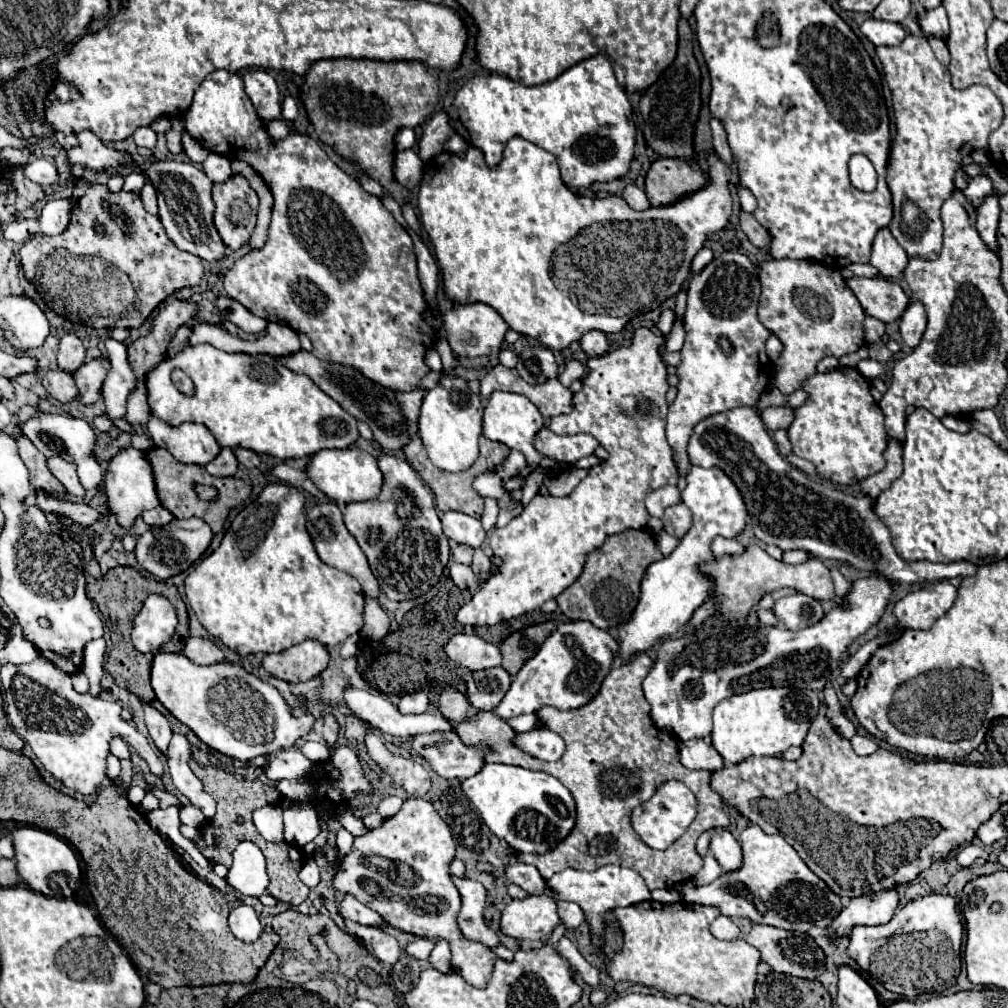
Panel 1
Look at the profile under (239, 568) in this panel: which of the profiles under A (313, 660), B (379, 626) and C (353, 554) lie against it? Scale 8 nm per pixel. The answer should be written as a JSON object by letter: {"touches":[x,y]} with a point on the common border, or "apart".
{"A":{"touches":[299,642]},"B":{"touches":[363,615]},"C":{"touches":[325,562]}}

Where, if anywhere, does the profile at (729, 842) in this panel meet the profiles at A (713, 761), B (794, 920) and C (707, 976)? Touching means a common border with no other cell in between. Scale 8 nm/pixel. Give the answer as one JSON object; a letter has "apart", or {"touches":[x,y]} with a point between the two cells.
{"A":"apart","B":{"touches":[741,855]},"C":"apart"}

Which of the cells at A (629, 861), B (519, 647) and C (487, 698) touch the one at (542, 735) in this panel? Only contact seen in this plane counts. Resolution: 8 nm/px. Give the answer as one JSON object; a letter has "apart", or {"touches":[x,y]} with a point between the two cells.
{"A":{"touches":[535,756]},"B":"apart","C":"apart"}

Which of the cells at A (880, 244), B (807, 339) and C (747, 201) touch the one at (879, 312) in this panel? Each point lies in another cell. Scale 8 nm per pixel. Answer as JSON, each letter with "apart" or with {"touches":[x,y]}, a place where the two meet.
{"A":{"touches":[889,278]},"B":{"touches":[856,297]},"C":"apart"}

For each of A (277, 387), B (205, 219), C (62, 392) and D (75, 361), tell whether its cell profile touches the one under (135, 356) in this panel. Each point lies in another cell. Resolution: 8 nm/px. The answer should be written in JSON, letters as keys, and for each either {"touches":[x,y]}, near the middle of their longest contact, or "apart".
{"A":{"touches":[154,368]},"B":"apart","C":"apart","D":"apart"}

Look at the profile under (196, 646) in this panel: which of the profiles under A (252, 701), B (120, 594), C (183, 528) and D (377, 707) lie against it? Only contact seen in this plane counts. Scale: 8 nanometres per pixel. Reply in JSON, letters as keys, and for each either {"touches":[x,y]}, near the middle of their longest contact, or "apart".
{"A":{"touches":[199,664]},"B":{"touches":[184,643]},"C":"apart","D":"apart"}

